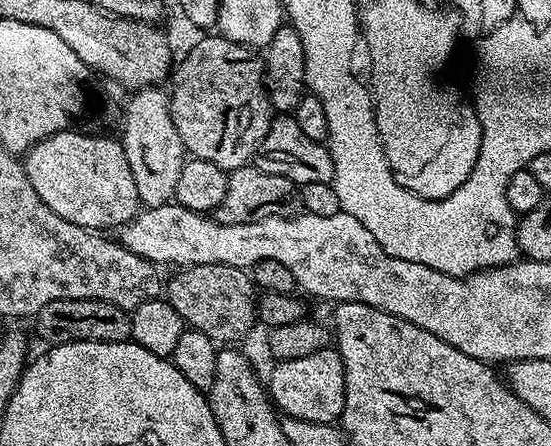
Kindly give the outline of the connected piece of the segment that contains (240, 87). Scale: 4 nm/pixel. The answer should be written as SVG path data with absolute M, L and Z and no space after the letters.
M218 34L204 36L207 37L197 41L180 64L178 61L170 77L169 103L173 126L177 126L177 134L184 149L194 159L213 162L213 166L221 166L225 170L241 168L254 157L255 148L261 142L261 138L265 138L273 119L267 88L263 85L263 66L252 49L237 42L229 42Z

